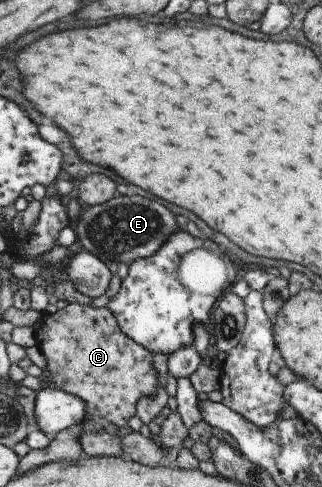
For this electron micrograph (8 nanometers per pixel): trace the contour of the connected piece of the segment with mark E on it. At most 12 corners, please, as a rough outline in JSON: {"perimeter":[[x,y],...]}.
{"perimeter":[[119,196],[71,224],[107,266],[151,256],[175,226],[163,204]]}

